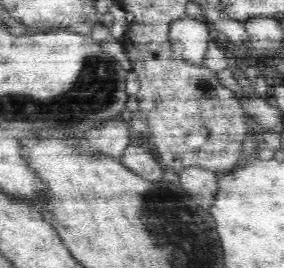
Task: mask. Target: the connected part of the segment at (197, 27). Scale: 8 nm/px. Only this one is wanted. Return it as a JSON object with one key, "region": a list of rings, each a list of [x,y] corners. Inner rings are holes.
{"region":[[[182,17],[169,25],[172,50],[191,65],[203,65],[211,37],[210,25],[203,18]]]}

